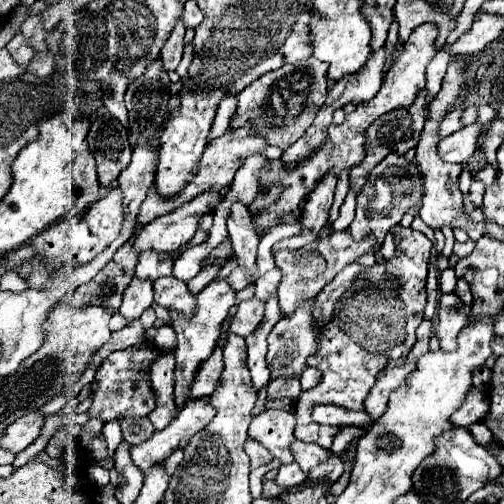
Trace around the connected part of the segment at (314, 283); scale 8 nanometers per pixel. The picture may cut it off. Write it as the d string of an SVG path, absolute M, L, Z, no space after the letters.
M334 230L328 238L318 238L300 250L272 252L276 266L282 270L282 282L278 286L278 300L282 314L292 312L300 300L308 300L308 296L316 296L344 266L356 262L356 258L360 258L362 254L376 254L382 248L382 244L378 244L370 236L362 240L354 240L350 236L352 236L350 230L340 230L340 232Z

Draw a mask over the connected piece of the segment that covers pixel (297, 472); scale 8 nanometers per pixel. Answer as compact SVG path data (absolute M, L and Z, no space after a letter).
M292 462L292 464L288 464L288 466L280 466L276 478L278 478L278 484L280 484L280 486L290 488L290 486L302 484L308 476L300 470L300 466L298 466L296 462Z

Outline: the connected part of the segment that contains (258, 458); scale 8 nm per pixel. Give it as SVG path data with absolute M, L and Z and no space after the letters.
M248 438L246 440L246 452L250 456L250 466L252 468L258 468L262 464L268 464L272 460L272 454L268 452L268 448L264 448L260 442Z

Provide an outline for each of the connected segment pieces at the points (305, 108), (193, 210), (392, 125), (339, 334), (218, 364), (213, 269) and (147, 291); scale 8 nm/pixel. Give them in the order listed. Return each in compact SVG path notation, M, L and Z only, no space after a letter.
M310 56L308 60L300 60L296 64L284 64L276 72L264 74L260 80L254 80L238 94L236 118L230 122L230 128L238 128L248 120L260 120L262 116L262 134L270 144L286 150L292 146L304 132L312 126L316 112L322 108L326 100L326 70L328 64Z
M216 188L202 192L194 200L184 202L174 212L146 224L146 228L136 236L134 248L138 252L148 248L154 248L158 252L178 250L184 242L188 242L196 234L200 216L212 214L222 200L224 200L224 194Z
M422 90L418 94L418 98L410 104L410 106L404 106L404 108L396 108L384 116L380 116L370 128L368 128L368 148L366 148L366 156L364 160L354 166L350 170L350 184L360 190L362 184L366 182L368 174L388 156L388 152L396 150L398 154L404 154L408 152L410 148L416 148L418 142L420 142L420 134L424 130L424 120L426 120L426 110L428 110L428 102L426 102L426 90Z
M394 226L394 234L402 238L396 254L386 264L374 264L358 274L354 286L336 302L334 316L324 330L320 352L308 360L310 366L322 372L316 388L306 390L296 400L296 440L318 442L324 448L332 446L338 426L314 424L310 414L316 404L344 406L346 410L364 410L364 400L376 384L376 376L390 360L406 356L416 344L416 328L424 318L426 306L426 274L430 260L430 240L412 228Z
M216 346L210 354L208 360L204 360L200 364L200 368L196 370L196 376L190 384L190 392L188 398L200 398L200 396L210 396L216 388L216 384L220 382L220 372L222 372L224 364L222 364L222 352L220 346Z
M210 264L210 266L206 266L206 268L202 268L190 282L188 282L188 288L192 288L192 292L200 292L200 288L204 288L206 284L210 284L216 276L218 276L218 272L222 270L222 266L220 264Z
M134 276L124 292L118 312L128 320L136 320L152 302L152 280L140 280Z

